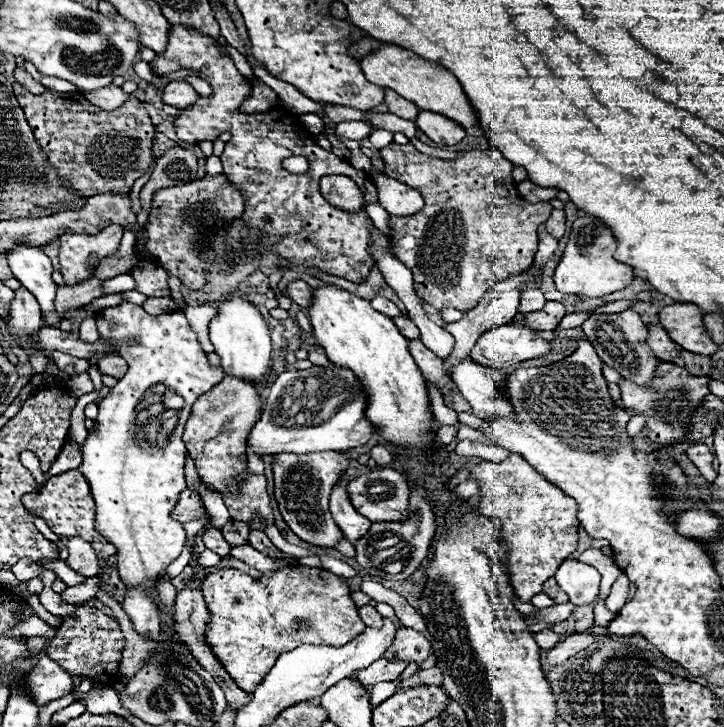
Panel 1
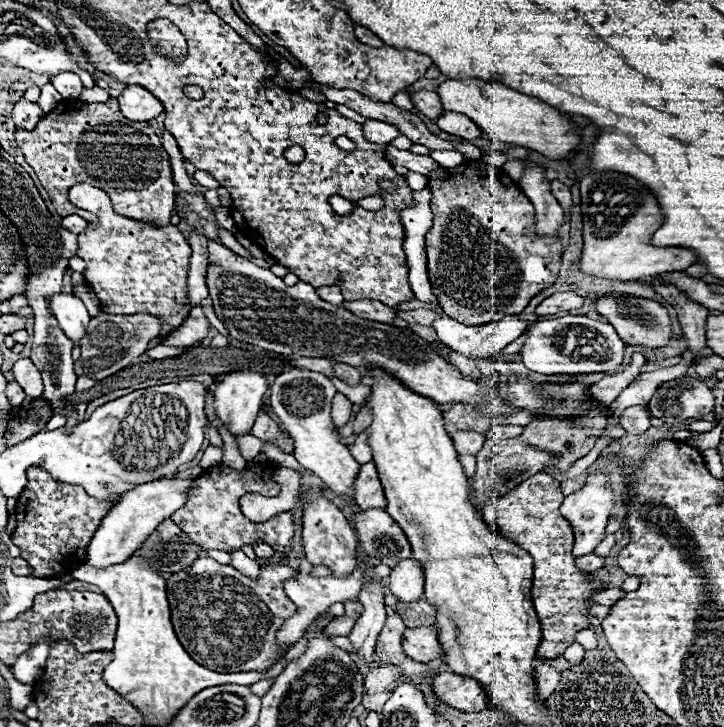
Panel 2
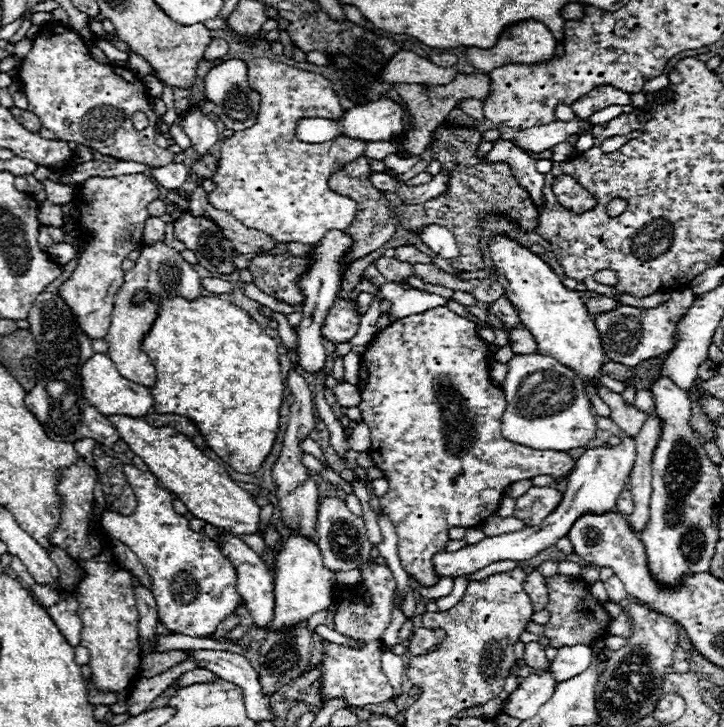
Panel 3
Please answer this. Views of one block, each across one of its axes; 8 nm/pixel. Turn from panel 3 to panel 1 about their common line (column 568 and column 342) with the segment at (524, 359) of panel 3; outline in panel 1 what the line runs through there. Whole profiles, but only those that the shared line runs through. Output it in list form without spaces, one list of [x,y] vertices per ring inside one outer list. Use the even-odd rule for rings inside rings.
[[[312,366],[298,372],[282,372],[270,386],[270,396],[264,404],[262,418],[252,428],[246,446],[264,458],[280,452],[310,454],[326,450],[348,450],[364,446],[376,432],[364,416],[366,394],[358,378],[338,366]]]

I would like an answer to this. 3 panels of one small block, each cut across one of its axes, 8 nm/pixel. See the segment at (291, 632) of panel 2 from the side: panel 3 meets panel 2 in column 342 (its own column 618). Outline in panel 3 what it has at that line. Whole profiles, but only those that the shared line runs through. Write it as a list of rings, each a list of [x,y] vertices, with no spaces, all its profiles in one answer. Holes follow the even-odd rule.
[[[612,576],[608,582],[604,582],[606,584],[606,590],[608,590],[608,600],[610,602],[620,602],[620,600],[624,600],[628,594],[626,594],[626,590],[624,590],[624,584],[616,578],[616,576]]]

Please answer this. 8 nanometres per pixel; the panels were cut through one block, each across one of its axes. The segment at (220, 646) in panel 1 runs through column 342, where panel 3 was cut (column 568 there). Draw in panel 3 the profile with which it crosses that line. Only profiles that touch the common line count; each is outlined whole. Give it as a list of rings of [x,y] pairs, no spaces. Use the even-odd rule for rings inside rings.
[[[558,574],[554,578],[546,578],[546,586],[548,586],[548,596],[550,596],[546,604],[546,610],[550,612],[550,622],[544,626],[544,636],[550,640],[552,648],[560,648],[568,644],[590,646],[596,638],[608,632],[610,616],[602,608],[602,604],[590,596],[590,590],[584,580],[572,580]]]

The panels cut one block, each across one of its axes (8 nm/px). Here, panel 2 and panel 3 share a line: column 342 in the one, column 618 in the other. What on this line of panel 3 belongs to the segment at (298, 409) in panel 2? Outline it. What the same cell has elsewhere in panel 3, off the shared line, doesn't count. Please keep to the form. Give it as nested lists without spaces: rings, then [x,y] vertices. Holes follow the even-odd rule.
[[[630,436],[622,438],[622,442],[618,446],[612,448],[590,448],[586,450],[574,464],[574,470],[568,476],[568,486],[564,492],[564,498],[560,502],[560,508],[556,508],[556,512],[552,512],[546,520],[542,520],[538,526],[526,526],[518,532],[510,532],[510,534],[500,534],[494,538],[484,538],[472,546],[464,546],[456,552],[440,552],[432,558],[434,570],[440,578],[446,576],[464,576],[464,574],[472,574],[476,570],[482,570],[486,566],[490,566],[492,562],[500,562],[500,560],[530,560],[534,558],[538,552],[556,546],[556,542],[560,538],[566,538],[570,528],[574,526],[574,522],[582,516],[582,514],[604,514],[610,510],[616,510],[616,502],[620,492],[624,490],[624,484],[634,468],[634,460],[636,460],[636,452],[634,452],[634,440]]]

